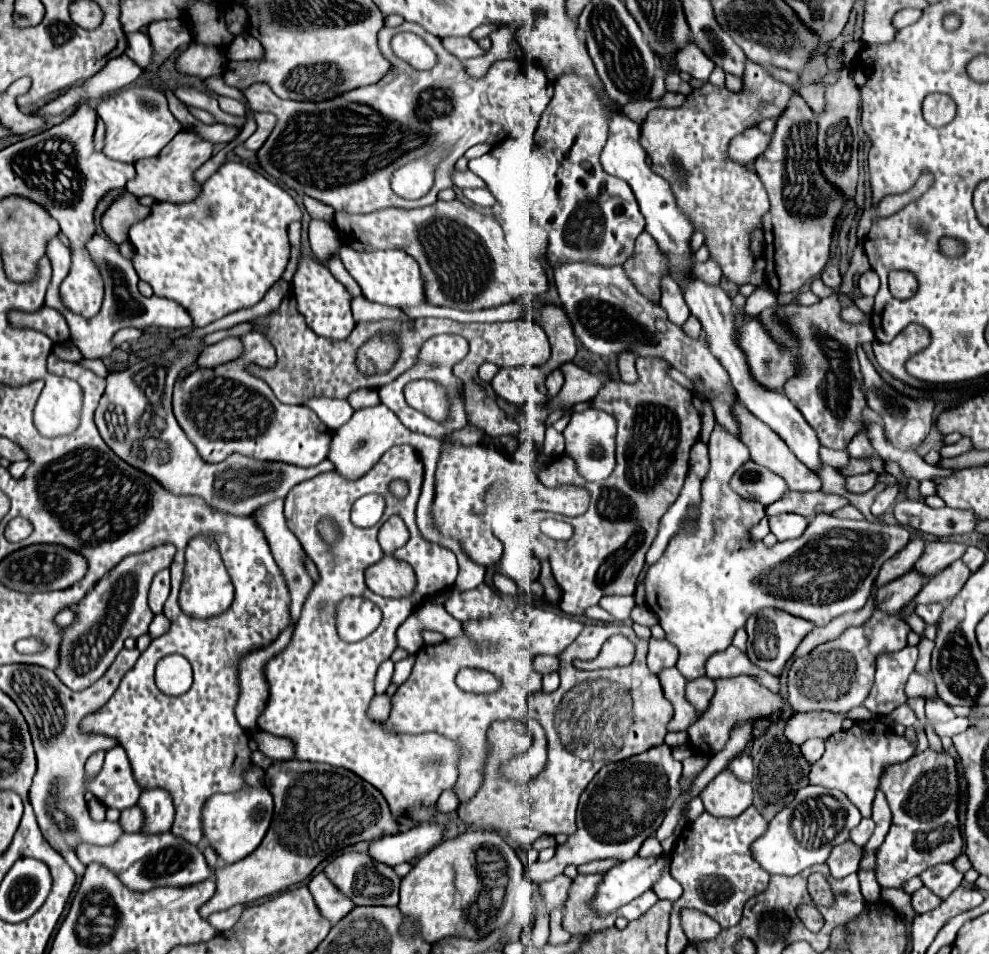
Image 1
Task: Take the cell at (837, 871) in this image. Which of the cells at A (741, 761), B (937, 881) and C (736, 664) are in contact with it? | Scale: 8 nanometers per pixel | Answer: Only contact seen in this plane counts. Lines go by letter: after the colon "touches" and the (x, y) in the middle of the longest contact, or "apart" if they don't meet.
A: apart
B: apart
C: apart

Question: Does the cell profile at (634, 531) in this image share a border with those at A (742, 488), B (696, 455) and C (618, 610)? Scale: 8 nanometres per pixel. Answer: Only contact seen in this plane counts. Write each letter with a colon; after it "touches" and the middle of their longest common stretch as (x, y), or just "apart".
A: apart
B: touches (688, 456)
C: touches (613, 595)

